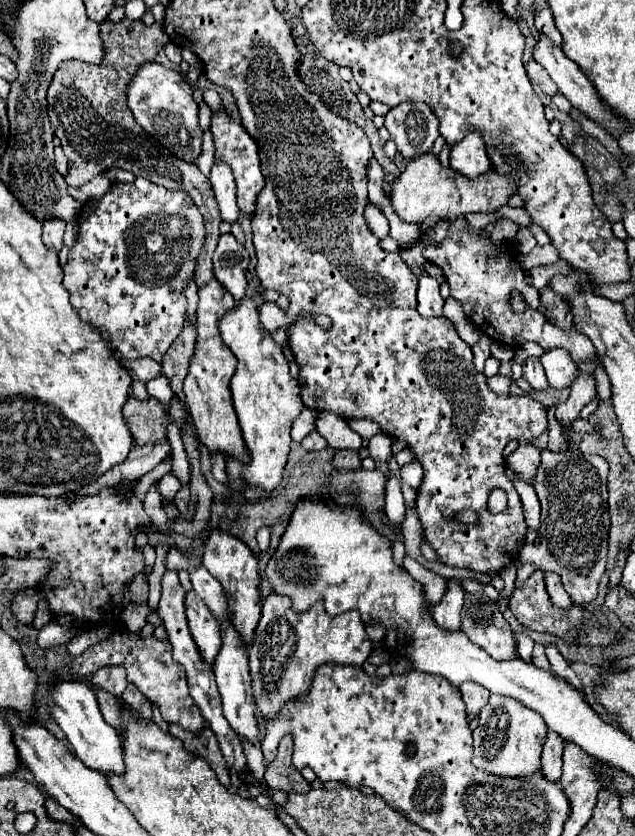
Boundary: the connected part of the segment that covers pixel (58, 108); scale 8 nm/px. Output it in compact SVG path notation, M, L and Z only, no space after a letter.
M127 18L121 20L119 24L103 22L101 38L105 48L105 56L101 64L67 60L59 66L47 90L47 102L49 102L47 114L53 132L61 140L61 148L69 158L69 176L65 180L69 186L81 188L103 170L121 168L133 172L135 176L147 178L159 186L189 192L189 196L199 206L205 218L205 230L207 230L205 244L197 258L197 268L195 268L195 284L197 288L201 288L213 278L211 256L215 252L221 234L219 232L221 216L219 216L219 208L211 184L195 164L175 158L169 150L165 158L165 148L135 122L131 110L127 108L127 96L125 96L127 84L135 74L135 68L143 62L153 60L155 54L161 50L161 46L169 42L169 38L161 22L155 22L153 26L145 26L141 20L127 20Z

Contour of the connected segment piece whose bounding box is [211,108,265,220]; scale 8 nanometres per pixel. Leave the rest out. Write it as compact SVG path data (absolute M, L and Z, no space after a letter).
M225 108L213 110L211 114L211 134L215 142L215 162L227 162L235 176L235 186L237 186L237 204L239 210L251 220L255 216L255 198L265 186L265 178L261 174L261 162L259 162L259 148L257 142L247 136L247 130L243 130L243 124L233 120Z

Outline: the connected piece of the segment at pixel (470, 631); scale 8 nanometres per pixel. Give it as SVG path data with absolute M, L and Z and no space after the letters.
M467 594L461 610L461 630L495 660L515 660L519 656L517 642L497 600L481 594Z

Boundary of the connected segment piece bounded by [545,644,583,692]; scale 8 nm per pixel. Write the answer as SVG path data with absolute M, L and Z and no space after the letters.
M547 644L547 646L545 646L545 654L547 654L547 658L549 658L551 670L553 670L555 674L559 674L561 678L569 680L569 684L573 684L579 692L583 692L583 686L581 686L579 678L575 676L575 672L573 672L571 666L567 664L567 660L561 656L561 652L557 650L557 646L555 646L555 644Z

